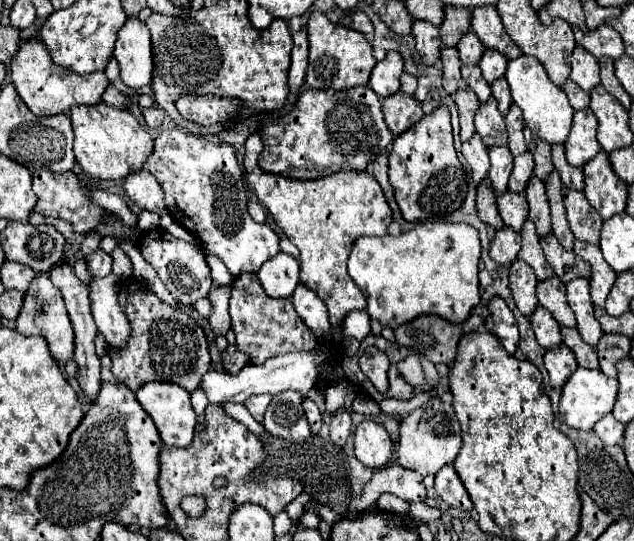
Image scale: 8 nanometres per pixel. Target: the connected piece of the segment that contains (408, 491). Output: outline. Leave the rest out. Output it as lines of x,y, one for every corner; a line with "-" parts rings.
392,463
390,467
378,471
368,481
368,485
364,487
364,495
354,499
350,509
360,511
360,509
376,503
380,493
384,493
384,491
390,491
390,493
394,493
394,495
398,495
400,499
406,499
406,501
424,501
426,493
428,493
424,483
422,483
422,477
416,471
404,469
402,465

